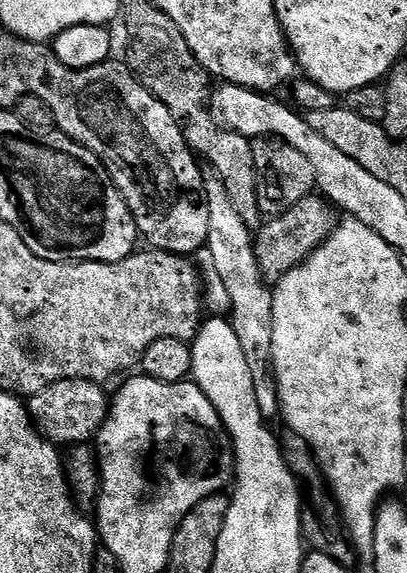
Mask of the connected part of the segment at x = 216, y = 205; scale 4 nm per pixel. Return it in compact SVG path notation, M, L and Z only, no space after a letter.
M213 187L208 194L208 205L210 206L210 234L208 235L207 251L212 251L212 264L228 291L228 304L232 307L230 323L234 326L234 334L238 334L238 343L242 345L242 354L246 354L246 364L250 366L250 374L254 378L254 394L258 394L258 406L266 418L279 417L280 394L276 389L276 377L272 375L272 343L274 342L274 330L272 329L272 294L273 289L264 285L265 269L262 267L258 248L252 245L253 229L242 218L242 214L236 208L231 197L224 191L223 187Z

